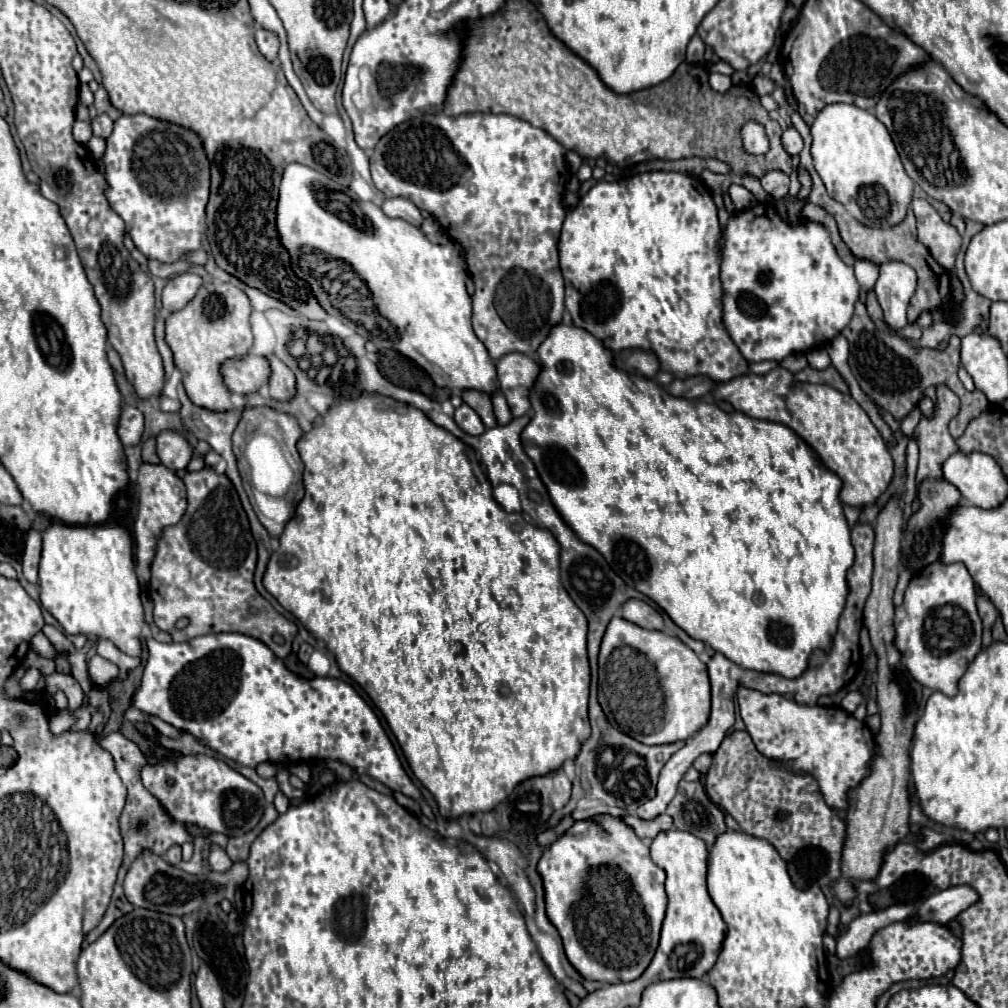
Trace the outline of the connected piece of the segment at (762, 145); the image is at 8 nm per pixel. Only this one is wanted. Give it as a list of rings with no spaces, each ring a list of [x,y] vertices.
[[[747,122],[741,130],[743,142],[745,142],[745,150],[751,154],[765,154],[769,150],[769,140],[765,136],[765,130],[761,124],[757,122]]]

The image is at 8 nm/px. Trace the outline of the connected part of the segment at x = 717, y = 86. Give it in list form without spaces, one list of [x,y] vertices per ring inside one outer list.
[[[713,72],[713,74],[709,76],[709,86],[711,86],[713,90],[717,90],[717,92],[727,92],[727,90],[731,88],[731,78]]]

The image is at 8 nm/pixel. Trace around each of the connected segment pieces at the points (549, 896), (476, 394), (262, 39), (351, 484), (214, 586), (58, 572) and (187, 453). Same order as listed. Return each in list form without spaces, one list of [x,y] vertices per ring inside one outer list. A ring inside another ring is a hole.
[[[611,814],[575,820],[575,824],[543,852],[537,862],[537,872],[545,888],[547,918],[561,934],[567,960],[585,980],[617,984],[617,980],[631,982],[645,972],[657,950],[659,930],[665,918],[665,872],[651,862],[649,848],[631,826]]]
[[[463,390],[463,400],[481,416],[481,420],[485,422],[485,426],[493,428],[495,416],[493,416],[493,406],[491,406],[491,396],[487,392],[479,392],[479,390]]]
[[[257,28],[255,30],[255,40],[257,40],[257,46],[261,50],[261,54],[269,60],[269,62],[275,62],[277,60],[277,50],[279,50],[279,40],[273,32],[267,32],[263,28]]]
[[[361,392],[359,398],[339,396],[327,414],[319,422],[313,422],[313,428],[299,438],[297,450],[305,464],[305,496],[279,536],[279,550],[269,558],[263,586],[307,628],[311,636],[327,644],[335,654],[341,672],[353,678],[375,702],[397,738],[413,774],[435,796],[441,814],[445,818],[459,818],[461,814],[493,810],[525,778],[549,774],[567,758],[573,760],[581,742],[589,736],[587,618],[561,586],[561,546],[553,534],[525,522],[519,512],[505,512],[497,504],[493,498],[493,486],[489,478],[485,478],[479,460],[469,460],[477,458],[471,446],[465,446],[465,442],[449,434],[445,428],[429,422],[425,412],[389,396],[365,392]]]
[[[203,468],[199,472],[187,472],[183,476],[187,488],[187,512],[179,524],[165,528],[163,536],[157,544],[157,554],[151,564],[151,580],[149,580],[149,596],[153,600],[153,618],[155,624],[171,634],[173,642],[187,642],[191,638],[213,634],[213,632],[239,632],[251,638],[257,638],[277,654],[277,658],[285,658],[291,652],[291,642],[297,634],[297,626],[287,620],[283,614],[275,612],[275,608],[255,590],[253,572],[257,564],[257,548],[253,534],[249,530],[247,514],[239,502],[239,496],[231,484],[231,480],[223,474],[215,474],[213,468]],[[179,618],[189,618],[189,626],[177,630],[175,624]]]
[[[109,520],[95,526],[51,522],[43,530],[39,586],[43,608],[57,618],[65,634],[109,638],[125,654],[141,654],[145,616],[139,600],[134,542],[123,522]]]
[[[165,430],[157,436],[157,456],[161,460],[161,464],[165,464],[169,470],[177,472],[177,470],[185,470],[191,456],[193,456],[193,448],[187,444],[187,440],[173,432],[173,430]]]

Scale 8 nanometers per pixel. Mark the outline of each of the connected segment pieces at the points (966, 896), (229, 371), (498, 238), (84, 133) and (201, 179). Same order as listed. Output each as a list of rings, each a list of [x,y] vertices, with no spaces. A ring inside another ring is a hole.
[[[953,886],[941,892],[933,892],[927,900],[923,900],[917,910],[907,918],[913,922],[937,922],[945,926],[953,918],[957,918],[965,908],[977,902],[977,892],[971,886]]]
[[[245,354],[221,364],[221,376],[229,392],[251,394],[269,382],[269,362],[255,354]]]
[[[473,112],[473,114],[461,114],[461,116],[445,116],[445,114],[421,114],[417,118],[411,118],[409,122],[403,122],[401,126],[395,126],[385,134],[373,154],[371,154],[371,176],[373,184],[379,192],[383,192],[387,198],[403,196],[409,198],[419,210],[429,210],[431,216],[441,224],[441,228],[457,240],[467,258],[467,270],[475,282],[475,296],[473,296],[473,330],[477,338],[487,344],[487,352],[491,360],[499,360],[503,354],[509,352],[523,352],[523,354],[535,354],[539,344],[547,338],[549,328],[561,322],[563,316],[563,276],[559,270],[559,250],[557,242],[561,236],[561,226],[565,220],[565,206],[563,206],[563,192],[565,192],[565,178],[569,178],[567,162],[565,162],[565,148],[551,138],[545,130],[531,126],[529,122],[509,116],[509,114],[485,114],[485,112]]]
[[[87,120],[87,122],[75,122],[75,126],[73,126],[73,136],[75,136],[75,140],[79,142],[79,144],[87,144],[89,142],[89,138],[93,136],[91,134],[91,122]]]
[[[147,114],[119,116],[115,120],[113,134],[107,138],[107,150],[103,156],[105,178],[109,184],[107,198],[111,208],[125,220],[127,234],[135,246],[149,258],[169,262],[169,250],[175,248],[175,262],[185,260],[189,252],[195,252],[203,244],[205,234],[205,206],[209,200],[209,158],[203,150],[201,138],[193,130],[179,124],[151,118]]]

